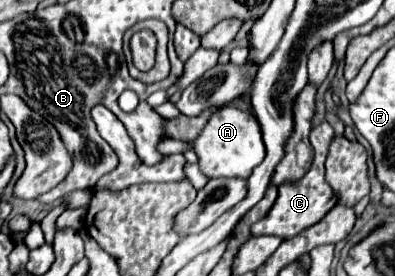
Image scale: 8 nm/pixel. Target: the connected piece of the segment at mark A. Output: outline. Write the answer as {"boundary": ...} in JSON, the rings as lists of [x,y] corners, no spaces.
{"boundary":[[[225,107],[213,113],[207,125],[203,127],[203,131],[199,133],[199,137],[195,139],[193,149],[199,157],[197,165],[207,179],[217,179],[217,177],[247,179],[251,171],[265,157],[265,145],[263,145],[259,123],[255,121],[253,115],[239,111],[235,107]]]}

